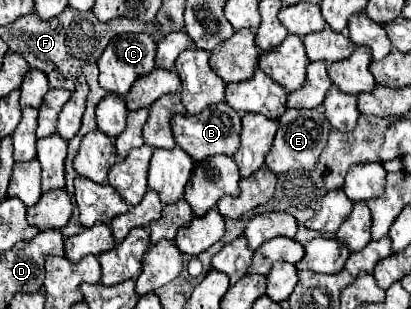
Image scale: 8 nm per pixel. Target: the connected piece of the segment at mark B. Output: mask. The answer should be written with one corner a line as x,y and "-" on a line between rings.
220,102
216,106
206,108
204,112
192,116
192,114
176,114
170,124
172,124
172,132
176,138
176,144
188,152
192,156
192,160
204,160
216,154
226,154
226,156
234,156
234,152
238,152
238,144
240,144
240,114
230,108
228,104

